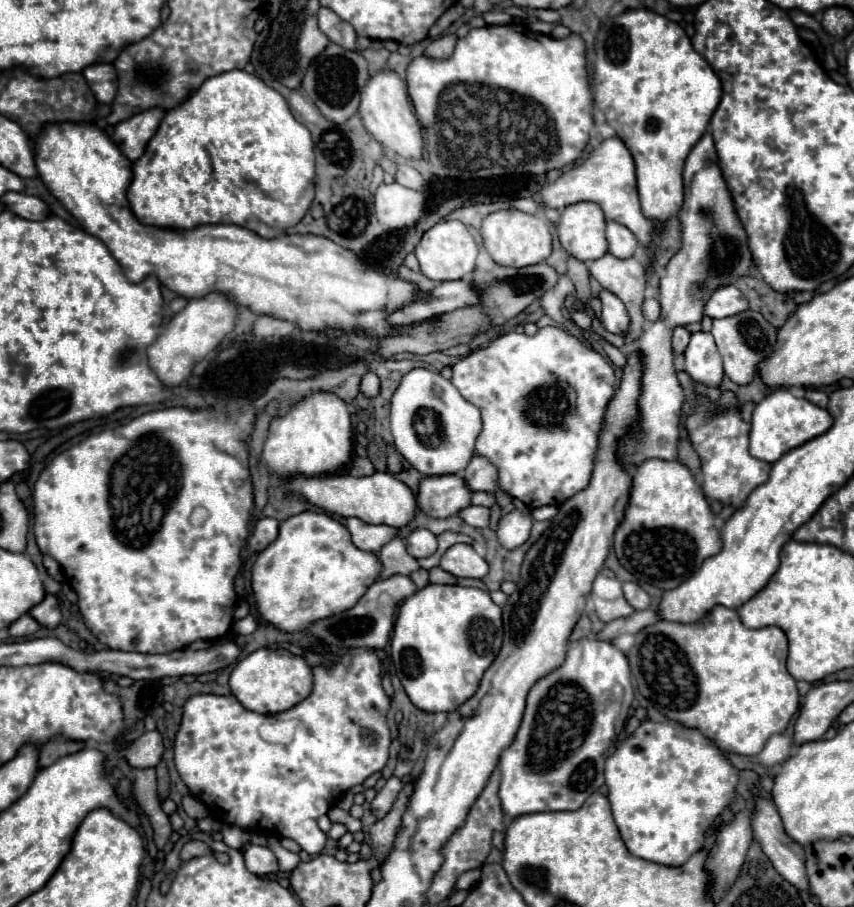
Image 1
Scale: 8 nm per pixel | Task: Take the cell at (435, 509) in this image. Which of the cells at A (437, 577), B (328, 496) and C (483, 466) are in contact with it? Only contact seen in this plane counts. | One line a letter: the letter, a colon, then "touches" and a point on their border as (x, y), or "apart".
A: apart
B: touches (416, 502)
C: touches (466, 484)

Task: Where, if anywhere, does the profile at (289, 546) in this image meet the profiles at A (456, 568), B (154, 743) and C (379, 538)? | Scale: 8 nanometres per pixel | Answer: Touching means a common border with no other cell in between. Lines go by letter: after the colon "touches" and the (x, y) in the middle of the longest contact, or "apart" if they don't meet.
A: apart
B: apart
C: touches (356, 545)

